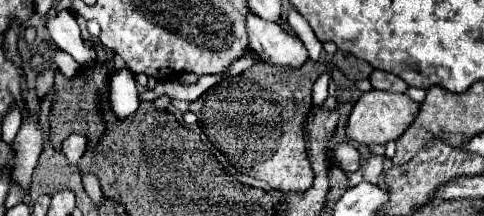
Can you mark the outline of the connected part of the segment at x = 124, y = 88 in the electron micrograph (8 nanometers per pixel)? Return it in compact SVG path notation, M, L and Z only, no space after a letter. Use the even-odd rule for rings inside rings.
M129 69L117 71L111 77L111 109L123 121L125 117L133 115L139 107L137 99L137 83L135 75Z

